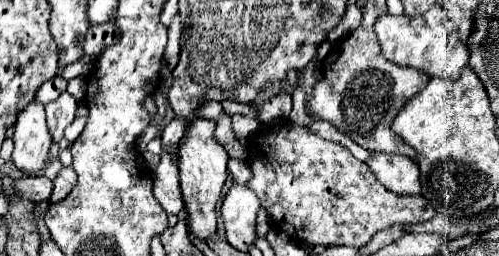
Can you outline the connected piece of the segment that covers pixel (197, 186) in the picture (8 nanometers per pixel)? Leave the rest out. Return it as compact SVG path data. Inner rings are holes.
M193 119L187 131L187 137L179 145L179 181L183 191L183 201L189 211L189 229L195 237L209 239L217 233L217 213L215 205L221 195L221 189L227 179L227 151L213 137L215 121L211 119Z

